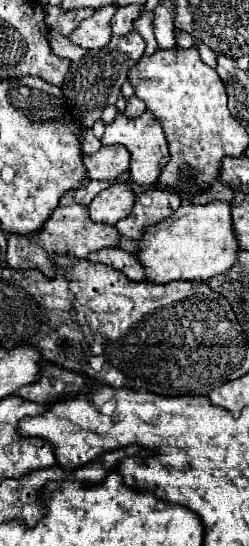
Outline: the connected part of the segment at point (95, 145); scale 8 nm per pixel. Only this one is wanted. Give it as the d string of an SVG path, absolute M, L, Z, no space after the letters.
M92 127L89 130L85 130L85 134L83 135L83 142L82 142L82 151L84 156L90 155L99 148L101 148L102 144L99 139L97 139L94 134Z

